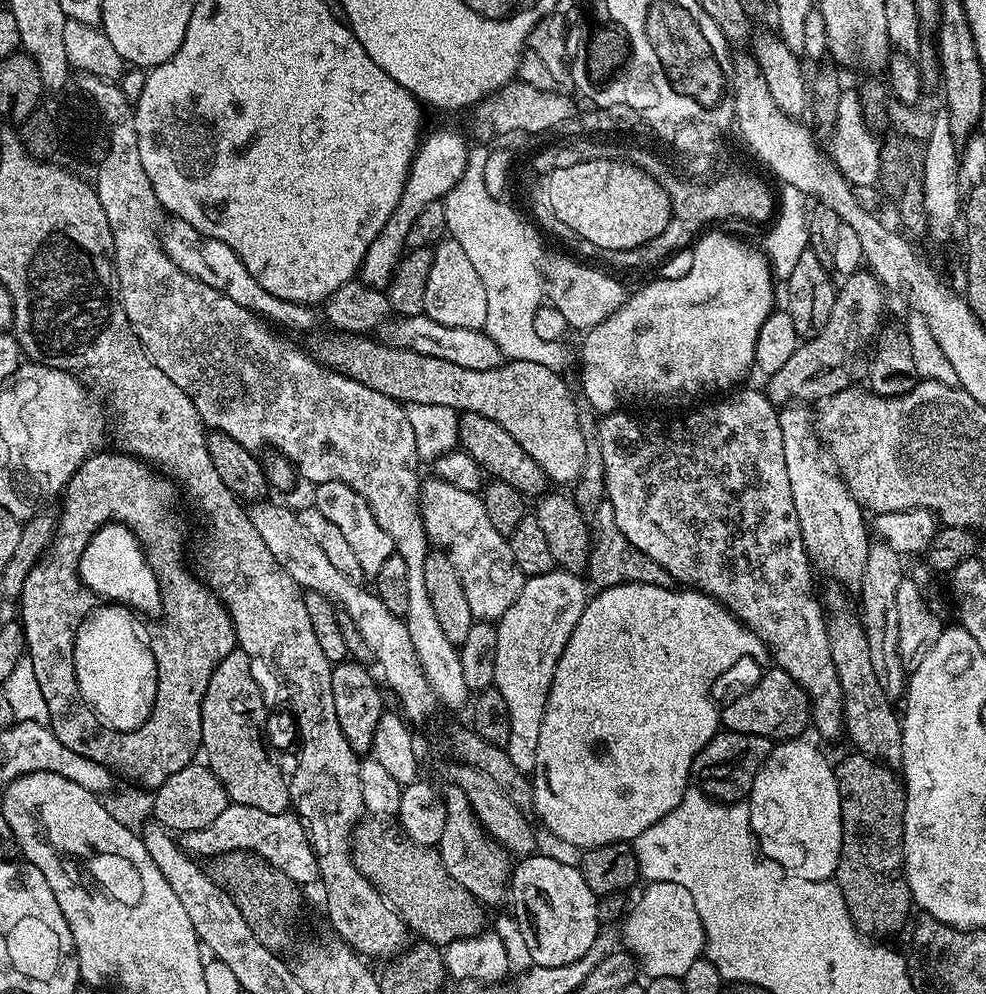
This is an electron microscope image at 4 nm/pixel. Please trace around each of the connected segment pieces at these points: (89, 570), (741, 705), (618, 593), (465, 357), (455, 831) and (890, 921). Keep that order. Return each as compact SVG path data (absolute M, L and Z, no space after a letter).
M105 524L99 533L93 536L92 541L86 546L86 550L80 559L80 578L86 587L91 589L97 597L110 596L113 601L128 602L131 596L159 597L159 586L156 581L156 571L148 564L144 551L136 535L125 524Z
M773 667L773 672L768 672L745 696L740 696L728 709L723 709L722 724L727 731L745 732L747 736L766 736L769 738L796 738L801 735L800 731L810 724L810 697L801 688L798 681L790 678L783 668Z
M627 584L614 585L613 588L601 588L589 599L588 603L584 605L582 610L582 618L578 618L578 626L574 626L574 630L570 634L570 638L566 642L566 646L562 650L562 654L558 658L558 666L554 670L554 678L552 685L548 691L548 705L544 711L542 718L542 730L538 734L538 750L536 751L536 771L531 777L532 780L532 800L536 803L536 812L540 815L540 820L561 840L564 844L573 844L574 847L580 848L579 850L587 850L590 848L597 848L598 846L606 846L607 844L619 844L621 842L635 841L636 837L641 836L650 826L654 826L654 822L658 822L666 814L670 814L670 810L674 810L674 806L678 806L682 802L684 793L689 791L690 784L688 784L688 772L693 771L696 763L696 755L706 745L712 741L713 736L718 732L718 708L716 712L716 704L708 697L708 691L712 688L712 683L727 670L731 664L739 662L743 656L752 656L759 648L762 648L761 641L758 639L755 632L749 630L741 621L737 620L719 600L713 596L707 596L704 592L699 590L680 590L684 592L675 592L675 587L659 588L656 585L648 584Z
M402 316L393 319L379 329L379 339L391 348L405 348L430 358L442 358L442 362L454 362L454 366L466 366L466 370L490 370L502 363L498 346L487 333L479 328L455 328L442 326L428 316Z
M453 784L448 788L448 794L446 792L444 796L443 834L438 838L438 851L447 872L483 905L498 904L503 898L505 901L510 863L508 864L505 854L498 848L500 846L478 825L477 813L466 792Z
M851 754L845 758L841 764L835 765L836 781L838 782L838 790L841 794L840 809L842 810L842 826L844 833L842 834L842 850L840 851L840 861L836 867L836 875L834 877L837 886L842 890L842 898L846 898L846 906L850 910L850 918L854 922L854 926L858 929L861 936L869 938L880 938L876 936L892 936L904 923L908 920L908 915L914 912L912 903L912 895L910 894L910 886L904 877L904 790L901 781L898 779L891 767L885 766L881 761L874 760L870 756L861 756L859 754Z

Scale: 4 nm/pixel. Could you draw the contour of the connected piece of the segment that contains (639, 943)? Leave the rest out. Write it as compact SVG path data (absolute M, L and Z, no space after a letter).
M654 880L647 887L624 920L623 947L636 957L645 977L683 978L695 960L704 956L702 918L698 918L694 898L690 898L690 890L686 890L686 886L678 886L678 882Z

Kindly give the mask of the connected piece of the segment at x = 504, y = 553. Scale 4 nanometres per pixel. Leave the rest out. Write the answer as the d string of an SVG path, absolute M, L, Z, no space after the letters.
M443 478L425 479L420 485L418 505L428 543L433 549L447 552L458 570L458 578L466 591L473 619L497 621L521 592L526 579L514 562L511 543L490 522L486 506L479 495L459 488Z

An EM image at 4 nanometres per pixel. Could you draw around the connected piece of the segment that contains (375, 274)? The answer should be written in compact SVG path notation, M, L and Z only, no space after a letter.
M432 132L429 136L427 133L421 139L416 157L412 160L412 169L406 178L406 186L402 190L402 198L398 206L394 206L394 214L390 214L386 226L382 226L382 234L378 234L378 238L374 238L374 242L370 242L366 250L364 266L358 273L361 284L367 284L369 288L387 289L392 273L406 254L410 226L414 226L418 214L422 214L422 210L426 210L430 202L444 200L455 184L462 180L469 151L470 144L456 132Z

